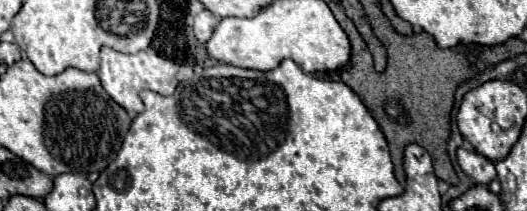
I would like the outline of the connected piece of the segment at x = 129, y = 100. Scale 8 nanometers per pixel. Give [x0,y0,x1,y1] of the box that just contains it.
[99,46,177,116]

